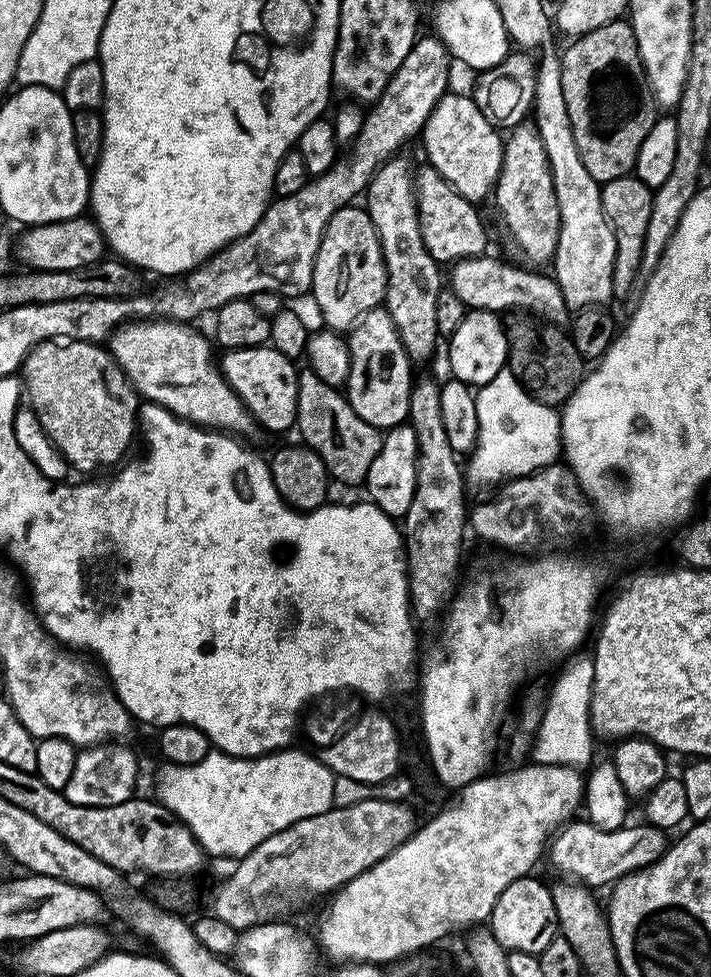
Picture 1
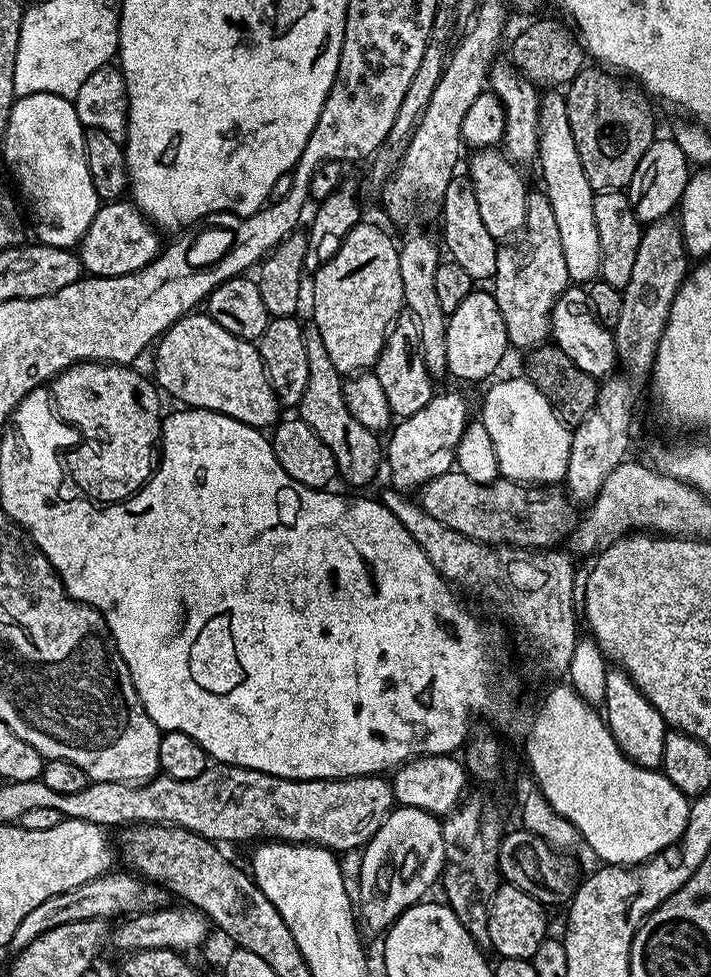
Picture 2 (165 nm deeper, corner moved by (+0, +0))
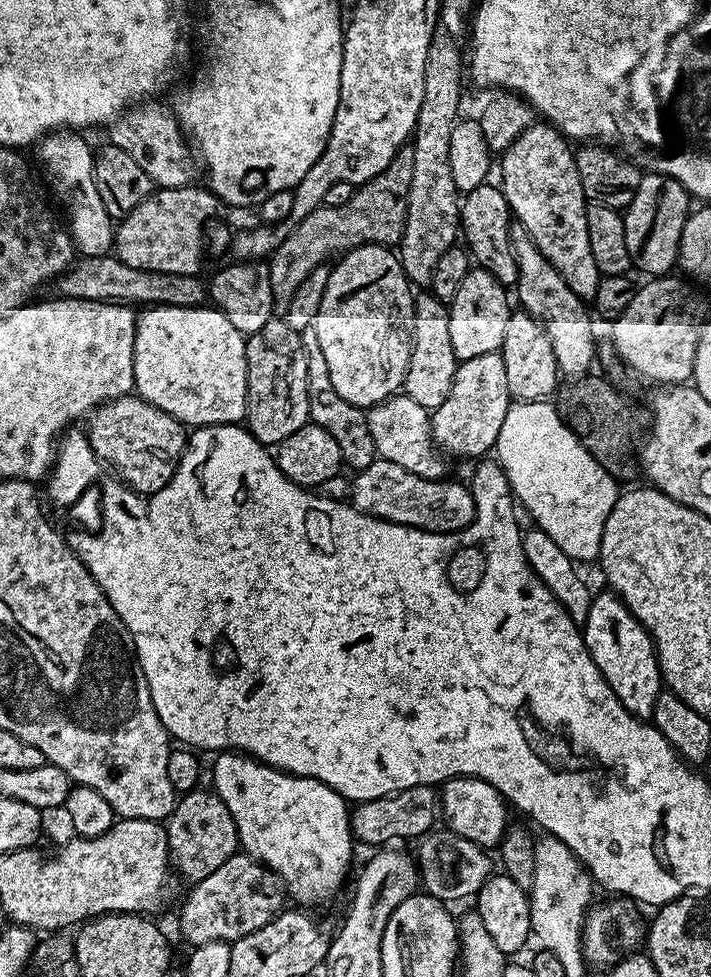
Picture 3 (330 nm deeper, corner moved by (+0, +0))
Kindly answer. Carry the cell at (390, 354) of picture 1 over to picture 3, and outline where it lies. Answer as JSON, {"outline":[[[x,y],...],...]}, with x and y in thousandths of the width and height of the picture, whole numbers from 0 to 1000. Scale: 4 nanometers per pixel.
{"outline":[[[606,298],[584,304],[582,334],[579,335],[579,361],[577,375],[571,379],[571,387],[565,398],[567,404],[582,407],[588,416],[610,420],[627,411],[633,403],[633,395],[639,395],[643,367],[639,353],[633,350],[633,330],[630,329],[632,312],[608,302]]]}

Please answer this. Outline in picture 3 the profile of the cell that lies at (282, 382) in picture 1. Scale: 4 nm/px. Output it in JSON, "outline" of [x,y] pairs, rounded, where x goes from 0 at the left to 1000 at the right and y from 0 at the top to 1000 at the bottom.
{"outline":[[[222,311],[208,313],[191,324],[191,341],[188,342],[188,398],[190,404],[198,405],[205,411],[222,416],[222,420],[233,420],[245,429],[260,436],[288,438],[297,434],[338,434],[349,424],[349,380],[346,379],[346,344],[345,341],[329,338],[323,334],[323,325],[318,325],[302,313],[283,313],[280,315],[257,315]]]}

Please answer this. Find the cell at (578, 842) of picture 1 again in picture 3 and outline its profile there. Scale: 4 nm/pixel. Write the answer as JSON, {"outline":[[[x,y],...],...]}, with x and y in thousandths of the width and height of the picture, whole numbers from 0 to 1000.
{"outline":[[[613,850],[595,857],[588,863],[588,872],[585,871],[586,888],[589,892],[589,900],[595,912],[616,921],[622,921],[627,925],[634,925],[639,921],[650,921],[655,918],[668,918],[678,906],[686,901],[693,894],[695,882],[688,878],[691,876],[685,869],[671,866],[669,863],[661,862],[648,856],[632,852],[629,850]]]}

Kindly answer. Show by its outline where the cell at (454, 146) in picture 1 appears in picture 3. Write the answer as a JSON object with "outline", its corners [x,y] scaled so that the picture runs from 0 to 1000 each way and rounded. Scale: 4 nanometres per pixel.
{"outline":[[[719,230],[717,248],[729,272],[723,298],[731,306],[730,314],[764,332],[776,351],[776,361],[789,386],[814,387],[828,384],[831,377],[827,376],[831,375],[833,368],[835,373],[841,364],[841,347],[838,348],[837,342],[833,341],[834,324],[830,319],[827,324],[827,319],[821,316],[826,315],[823,308],[817,307],[813,301],[807,301],[802,293],[796,293],[790,280],[785,280],[785,276],[774,272],[762,256],[751,252],[745,240],[740,240],[734,230]]]}

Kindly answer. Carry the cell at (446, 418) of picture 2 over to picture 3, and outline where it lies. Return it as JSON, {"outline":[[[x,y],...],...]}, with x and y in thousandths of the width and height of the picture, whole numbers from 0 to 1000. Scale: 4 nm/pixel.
{"outline":[[[702,360],[672,362],[672,366],[643,372],[639,395],[633,395],[627,411],[606,423],[608,449],[615,460],[623,461],[632,468],[685,468],[696,460],[700,440],[706,440],[716,412],[712,371],[706,371]]]}

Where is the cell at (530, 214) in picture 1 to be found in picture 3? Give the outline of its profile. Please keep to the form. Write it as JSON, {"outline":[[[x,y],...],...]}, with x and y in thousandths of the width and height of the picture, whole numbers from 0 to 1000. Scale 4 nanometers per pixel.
{"outline":[[[726,317],[716,322],[702,361],[706,371],[712,371],[712,395],[722,410],[771,409],[783,400],[789,383],[776,361],[776,351],[764,332],[745,320]]]}

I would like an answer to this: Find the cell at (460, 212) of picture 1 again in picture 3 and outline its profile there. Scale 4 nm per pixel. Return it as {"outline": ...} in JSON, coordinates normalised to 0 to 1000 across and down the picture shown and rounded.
{"outline":[[[682,186],[667,190],[667,194],[651,198],[647,206],[647,237],[662,265],[674,273],[695,280],[703,291],[724,292],[729,272],[717,248],[717,218],[709,195],[702,190]]]}

